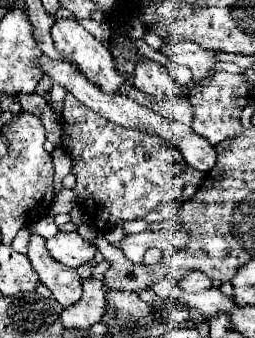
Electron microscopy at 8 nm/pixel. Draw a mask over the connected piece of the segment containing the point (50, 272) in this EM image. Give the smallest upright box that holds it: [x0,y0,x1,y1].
[27,236,81,308]

